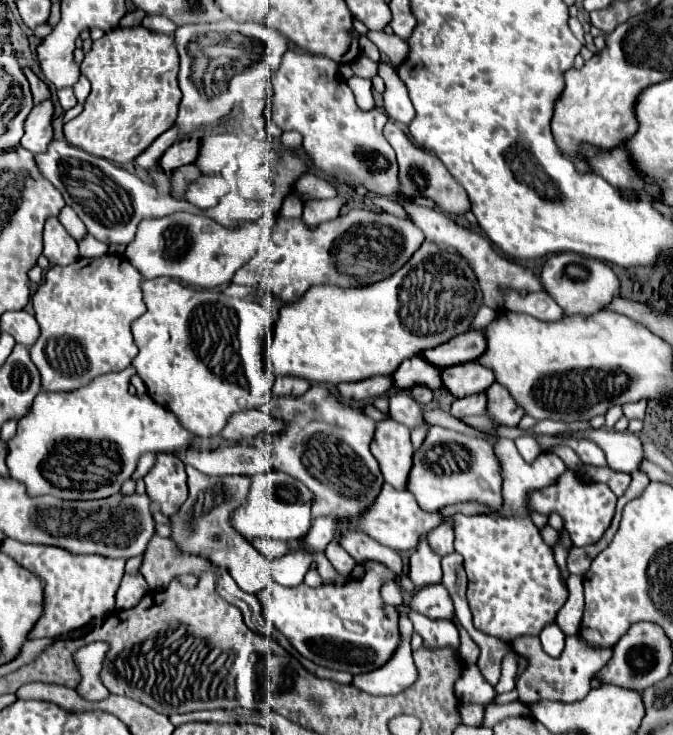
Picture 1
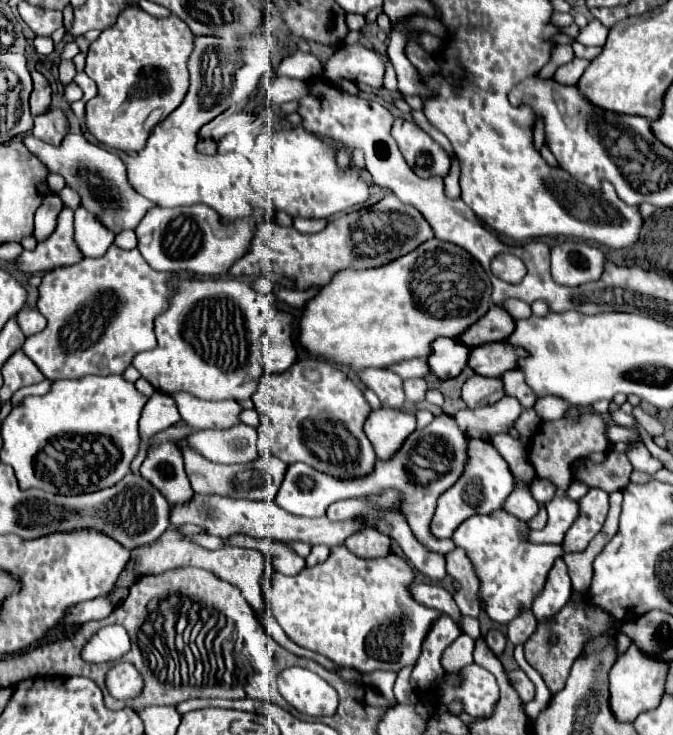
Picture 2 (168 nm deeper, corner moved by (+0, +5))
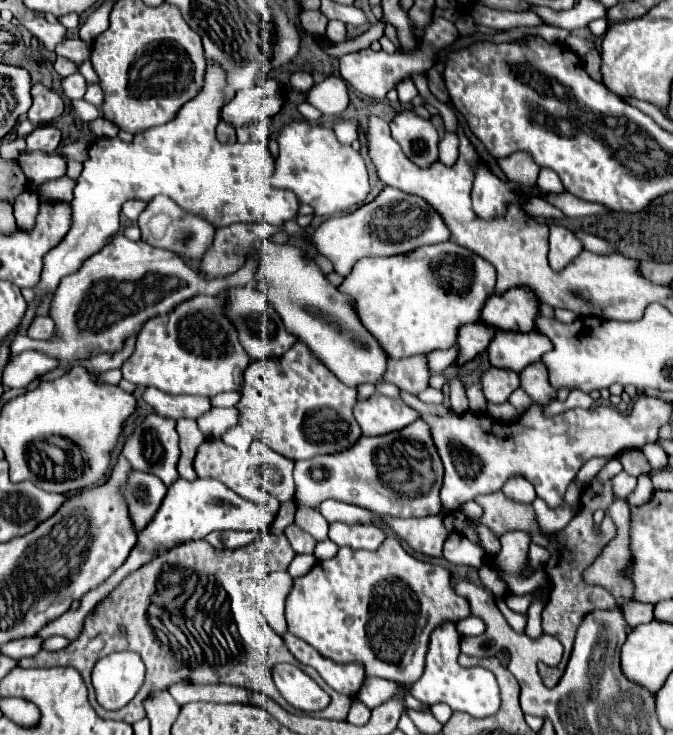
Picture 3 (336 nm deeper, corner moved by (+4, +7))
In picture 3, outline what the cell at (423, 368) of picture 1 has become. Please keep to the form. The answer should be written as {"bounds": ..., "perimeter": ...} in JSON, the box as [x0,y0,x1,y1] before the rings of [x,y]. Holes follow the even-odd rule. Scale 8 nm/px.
{"bounds":[453,324,495,366],"perimeter":[[[467,324],[459,328],[459,336],[457,336],[457,348],[461,352],[461,356],[457,358],[457,362],[453,362],[453,366],[463,366],[469,360],[473,360],[477,354],[481,354],[487,344],[491,342],[491,336],[495,334],[493,328],[487,328],[483,324]]]}

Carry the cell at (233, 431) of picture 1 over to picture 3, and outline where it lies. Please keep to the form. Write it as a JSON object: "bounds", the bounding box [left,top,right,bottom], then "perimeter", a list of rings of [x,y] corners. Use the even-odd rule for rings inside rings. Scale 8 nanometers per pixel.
{"bounds":[143,388,211,420],"perimeter":[[[147,388],[143,394],[145,402],[151,404],[155,408],[157,414],[167,416],[167,418],[191,418],[197,420],[201,418],[205,412],[209,412],[211,406],[211,398],[205,396],[189,396],[189,394],[165,394],[159,392],[155,388]]]}

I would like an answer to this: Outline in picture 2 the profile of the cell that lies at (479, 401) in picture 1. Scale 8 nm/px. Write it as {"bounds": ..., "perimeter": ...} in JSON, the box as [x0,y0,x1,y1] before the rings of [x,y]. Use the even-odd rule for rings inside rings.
{"bounds":[461,376,505,408],"perimeter":[[[471,376],[463,384],[461,398],[469,408],[479,408],[479,406],[489,406],[499,402],[505,396],[503,390],[503,380],[501,378],[487,378],[487,376]]]}

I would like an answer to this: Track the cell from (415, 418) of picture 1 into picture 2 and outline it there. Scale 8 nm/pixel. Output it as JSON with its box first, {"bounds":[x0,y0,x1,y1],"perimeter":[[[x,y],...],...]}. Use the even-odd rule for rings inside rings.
{"bounds":[355,368,405,408],"perimeter":[[[367,368],[355,370],[355,374],[369,390],[373,390],[379,396],[383,408],[391,408],[391,402],[405,402],[403,380],[395,372]]]}

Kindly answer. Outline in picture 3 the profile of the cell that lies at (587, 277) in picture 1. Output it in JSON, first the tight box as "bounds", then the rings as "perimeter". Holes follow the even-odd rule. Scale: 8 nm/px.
{"bounds":[549,226,583,272],"perimeter":[[[551,226],[549,230],[549,266],[561,272],[583,252],[583,242],[563,226]]]}

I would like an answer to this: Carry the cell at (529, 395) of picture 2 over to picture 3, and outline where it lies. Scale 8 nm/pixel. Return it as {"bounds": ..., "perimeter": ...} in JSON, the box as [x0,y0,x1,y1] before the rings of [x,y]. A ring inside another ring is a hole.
{"bounds":[519,362,555,404],"perimeter":[[[541,362],[527,366],[523,372],[519,372],[519,378],[521,388],[535,404],[549,404],[551,400],[555,400],[555,390],[551,388],[551,384],[547,384],[547,372]]]}

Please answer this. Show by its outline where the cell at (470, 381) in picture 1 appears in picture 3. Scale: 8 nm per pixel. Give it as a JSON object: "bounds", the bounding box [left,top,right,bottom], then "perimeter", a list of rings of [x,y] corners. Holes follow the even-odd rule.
{"bounds":[487,332,551,372],"perimeter":[[[495,332],[487,354],[491,366],[521,372],[525,366],[539,362],[543,352],[549,350],[551,342],[547,342],[545,336],[539,336],[539,332]]]}

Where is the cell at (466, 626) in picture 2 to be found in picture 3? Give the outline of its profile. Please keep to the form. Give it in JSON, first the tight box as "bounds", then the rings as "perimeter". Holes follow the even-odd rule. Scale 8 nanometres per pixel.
{"bounds":[285,536,469,686],"perimeter":[[[387,536],[375,552],[339,548],[337,556],[317,562],[305,576],[295,578],[285,600],[289,632],[311,644],[321,656],[331,658],[333,662],[359,662],[367,676],[379,676],[411,686],[423,674],[431,632],[443,622],[459,622],[469,614],[467,600],[459,598],[449,584],[449,572],[441,566],[413,558],[393,536]]]}

